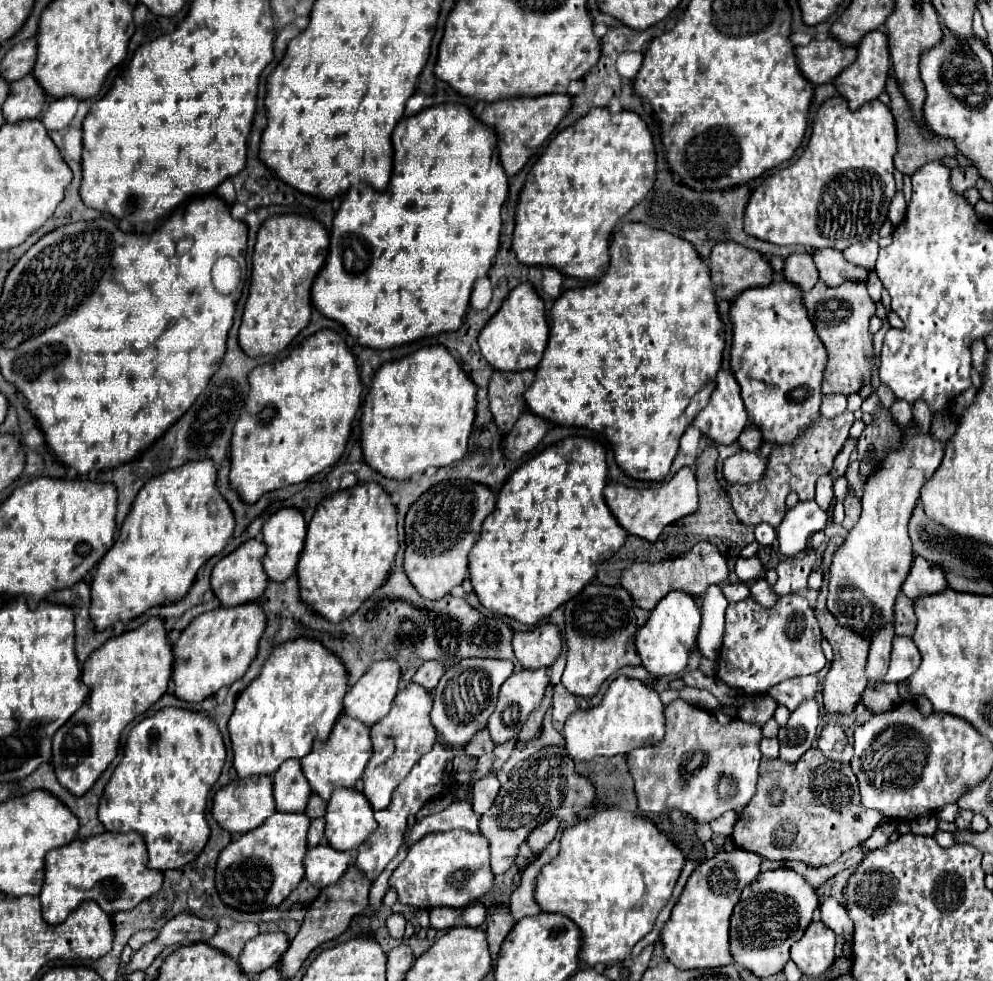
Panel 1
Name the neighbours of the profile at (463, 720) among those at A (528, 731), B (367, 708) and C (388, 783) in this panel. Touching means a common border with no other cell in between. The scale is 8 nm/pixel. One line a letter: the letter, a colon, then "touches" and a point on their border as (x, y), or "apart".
A: apart
B: apart
C: touches (430, 716)

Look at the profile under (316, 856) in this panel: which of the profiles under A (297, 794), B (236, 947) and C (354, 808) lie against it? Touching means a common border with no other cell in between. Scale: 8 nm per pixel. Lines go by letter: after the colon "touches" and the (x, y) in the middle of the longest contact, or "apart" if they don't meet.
A: apart
B: apart
C: touches (338, 849)

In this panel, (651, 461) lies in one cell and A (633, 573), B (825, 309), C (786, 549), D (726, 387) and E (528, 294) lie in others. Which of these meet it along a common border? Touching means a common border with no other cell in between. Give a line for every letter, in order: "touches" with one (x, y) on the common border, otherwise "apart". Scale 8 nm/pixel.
A: apart
B: apart
C: apart
D: touches (708, 400)
E: touches (548, 338)

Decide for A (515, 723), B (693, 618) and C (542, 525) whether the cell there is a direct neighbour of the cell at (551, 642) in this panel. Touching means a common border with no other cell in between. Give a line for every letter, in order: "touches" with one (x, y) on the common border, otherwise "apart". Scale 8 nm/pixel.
A: touches (537, 668)
B: apart
C: touches (537, 623)

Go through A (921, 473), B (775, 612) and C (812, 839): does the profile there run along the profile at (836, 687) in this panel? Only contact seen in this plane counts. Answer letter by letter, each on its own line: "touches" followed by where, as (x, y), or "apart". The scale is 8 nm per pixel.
A: touches (844, 625)
B: touches (817, 622)
C: apart

